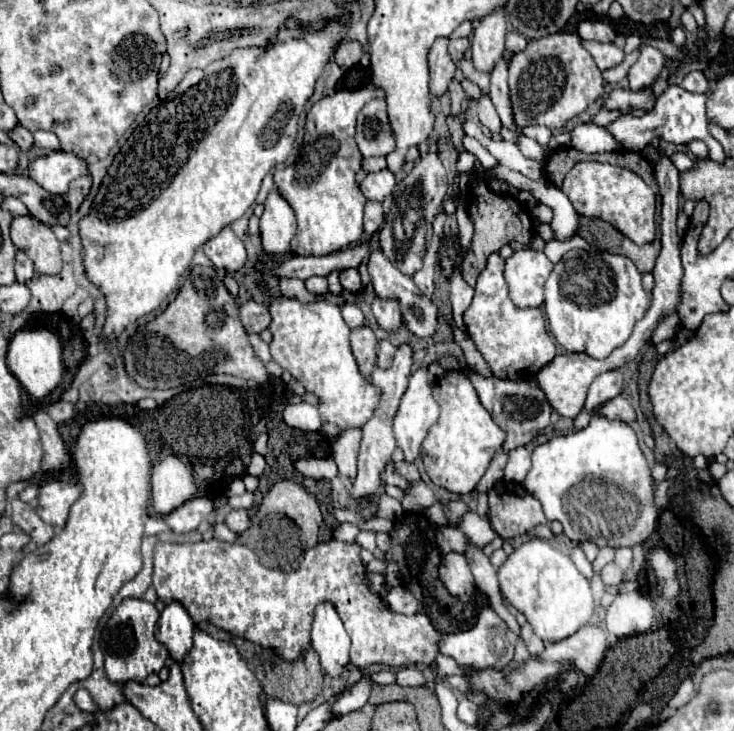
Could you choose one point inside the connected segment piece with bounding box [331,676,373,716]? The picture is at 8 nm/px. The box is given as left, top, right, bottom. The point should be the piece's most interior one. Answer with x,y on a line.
355,698

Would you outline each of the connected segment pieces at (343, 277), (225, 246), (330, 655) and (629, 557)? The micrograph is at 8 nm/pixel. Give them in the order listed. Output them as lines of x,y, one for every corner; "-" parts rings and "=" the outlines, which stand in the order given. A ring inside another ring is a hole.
349,268
349,270
341,270
339,274
339,282
345,290
349,292
359,292
361,290
361,278
359,278
359,270
357,268
=
227,226
215,238
203,244
205,254
217,268
225,268
227,272
235,272
243,268
247,260
247,252
243,242
235,236
235,232
=
319,602
315,606
315,616
313,616
313,624
311,624
311,646
315,648
315,652
321,658
321,666
327,674
331,676
339,676
347,662
349,662
349,636
343,628
343,622
335,610
335,606
331,602
=
619,548
619,550
615,552
615,564
617,564
623,572
631,568
631,562
633,562
633,552
631,552
631,548

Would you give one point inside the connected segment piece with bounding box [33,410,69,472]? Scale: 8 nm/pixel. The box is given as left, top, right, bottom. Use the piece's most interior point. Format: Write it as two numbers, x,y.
55,456

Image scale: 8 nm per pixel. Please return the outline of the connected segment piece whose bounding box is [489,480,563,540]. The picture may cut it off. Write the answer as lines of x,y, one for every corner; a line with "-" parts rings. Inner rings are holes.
505,480
489,490
489,522
505,540
523,536
537,524
547,524
553,534
563,534
563,526
555,520
545,520
541,504
521,484

